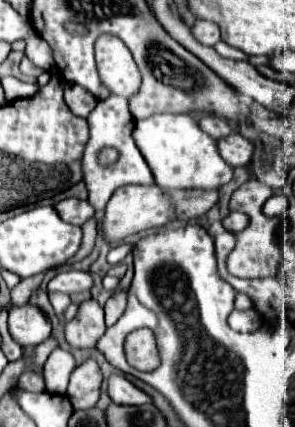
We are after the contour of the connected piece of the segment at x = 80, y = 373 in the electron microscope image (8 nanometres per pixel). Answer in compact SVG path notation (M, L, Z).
M88 358L80 366L76 366L66 392L74 410L90 410L100 398L100 384L102 372L94 358Z

